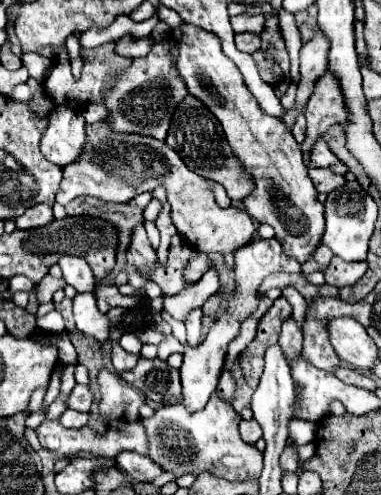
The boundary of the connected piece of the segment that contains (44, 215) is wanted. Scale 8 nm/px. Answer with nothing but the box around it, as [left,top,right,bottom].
[16,204,54,228]

